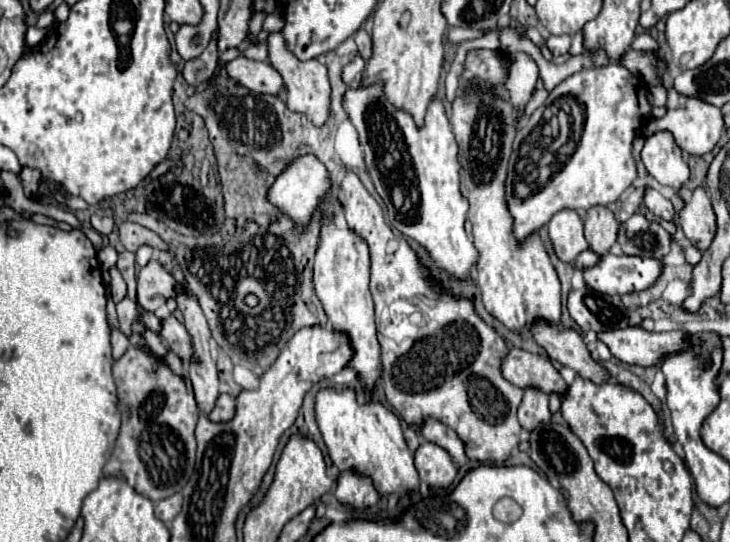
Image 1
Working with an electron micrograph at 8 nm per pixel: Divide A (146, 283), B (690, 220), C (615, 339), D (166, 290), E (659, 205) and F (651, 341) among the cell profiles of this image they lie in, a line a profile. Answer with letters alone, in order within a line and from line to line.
A D
B
C F
E

